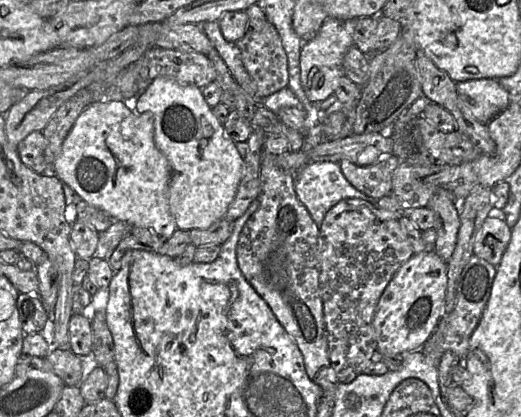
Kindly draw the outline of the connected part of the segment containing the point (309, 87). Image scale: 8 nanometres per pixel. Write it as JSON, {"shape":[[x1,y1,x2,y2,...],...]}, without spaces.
{"shape":[[327,17,318,35,302,45,300,53,301,84,312,103,321,103,335,94,339,80,344,75,343,60,349,48,354,45,353,32,356,19,340,20]]}

